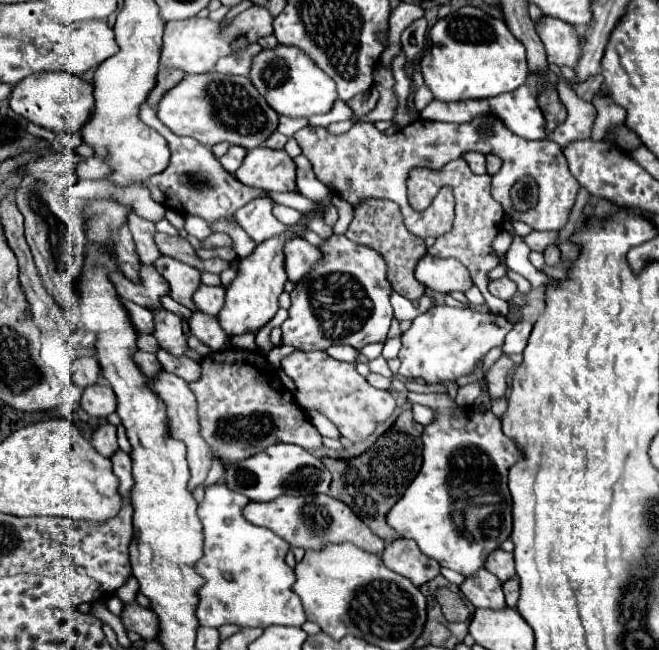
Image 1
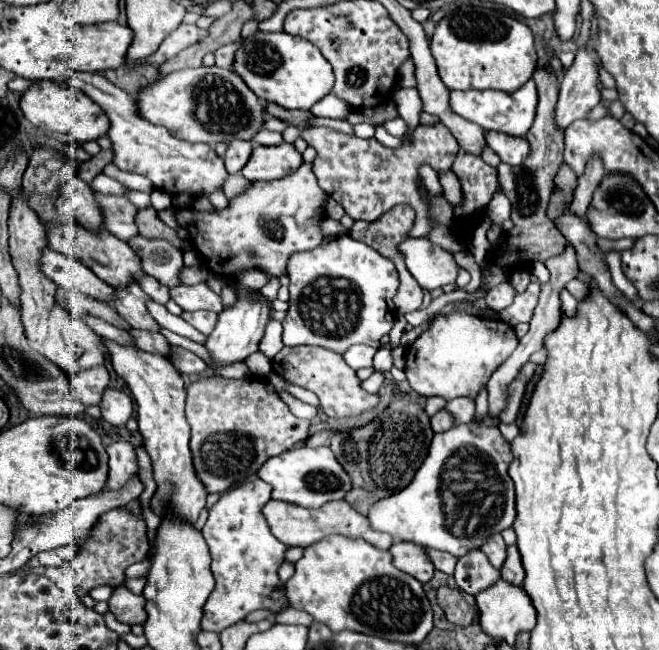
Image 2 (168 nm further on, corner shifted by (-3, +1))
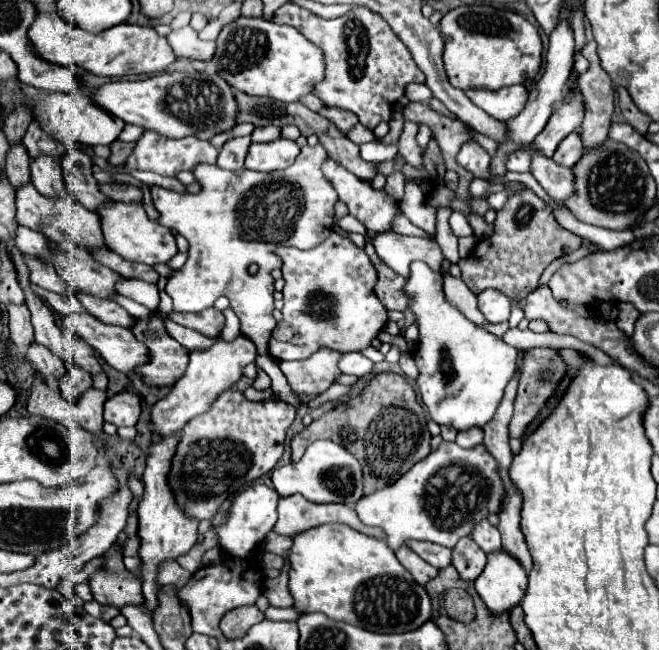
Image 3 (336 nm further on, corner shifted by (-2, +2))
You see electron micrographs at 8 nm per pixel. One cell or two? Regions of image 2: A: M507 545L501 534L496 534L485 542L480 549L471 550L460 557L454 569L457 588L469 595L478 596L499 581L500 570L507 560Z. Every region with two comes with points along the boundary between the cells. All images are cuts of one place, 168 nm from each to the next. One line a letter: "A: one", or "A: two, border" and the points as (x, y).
A: two, border (480, 549), (486, 558), (499, 570)

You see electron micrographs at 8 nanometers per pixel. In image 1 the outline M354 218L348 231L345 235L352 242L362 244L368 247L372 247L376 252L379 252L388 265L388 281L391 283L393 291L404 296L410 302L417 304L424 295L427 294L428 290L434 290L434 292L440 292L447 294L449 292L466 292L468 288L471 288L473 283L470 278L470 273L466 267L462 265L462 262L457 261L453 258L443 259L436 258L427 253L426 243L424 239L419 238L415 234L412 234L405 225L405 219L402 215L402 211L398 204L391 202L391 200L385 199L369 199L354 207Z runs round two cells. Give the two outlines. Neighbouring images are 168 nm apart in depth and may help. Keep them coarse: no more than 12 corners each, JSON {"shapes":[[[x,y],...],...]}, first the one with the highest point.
{"shapes":[[[398,204],[354,207],[345,235],[388,265],[393,291],[417,304],[428,290],[415,277],[427,254]],[[427,253],[415,266],[427,290],[466,292],[473,283],[462,262]]]}

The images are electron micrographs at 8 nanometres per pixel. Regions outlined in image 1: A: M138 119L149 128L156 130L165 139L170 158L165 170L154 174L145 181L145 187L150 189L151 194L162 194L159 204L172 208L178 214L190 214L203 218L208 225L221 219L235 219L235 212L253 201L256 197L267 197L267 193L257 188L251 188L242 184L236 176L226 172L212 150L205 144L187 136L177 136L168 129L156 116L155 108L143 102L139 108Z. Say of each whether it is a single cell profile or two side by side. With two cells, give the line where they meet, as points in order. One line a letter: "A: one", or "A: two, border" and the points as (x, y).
A: one

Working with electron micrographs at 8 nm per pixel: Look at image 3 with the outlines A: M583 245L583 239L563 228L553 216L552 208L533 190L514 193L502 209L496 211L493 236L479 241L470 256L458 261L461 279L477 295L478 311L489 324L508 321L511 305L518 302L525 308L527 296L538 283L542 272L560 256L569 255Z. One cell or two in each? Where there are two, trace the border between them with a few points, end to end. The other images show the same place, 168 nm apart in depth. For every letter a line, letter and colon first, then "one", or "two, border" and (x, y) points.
A: two, border (476, 294), (484, 289), (493, 288), (503, 293), (511, 304)

